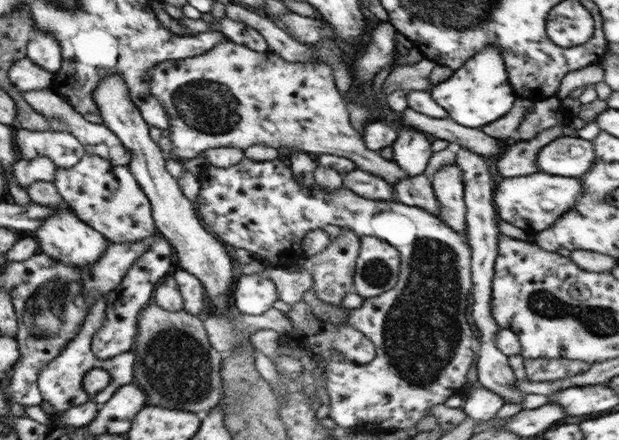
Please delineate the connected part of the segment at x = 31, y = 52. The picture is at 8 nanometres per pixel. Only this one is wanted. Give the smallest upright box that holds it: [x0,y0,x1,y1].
[27,30,63,74]

